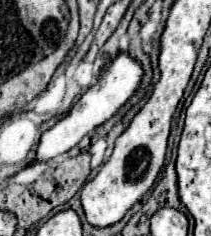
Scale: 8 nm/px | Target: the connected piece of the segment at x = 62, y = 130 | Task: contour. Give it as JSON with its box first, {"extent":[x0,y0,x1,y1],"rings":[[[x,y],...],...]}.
{"extent":[36,51,144,161],"rings":[[[122,51],[100,75],[100,79],[96,81],[96,85],[92,85],[82,97],[80,101],[70,109],[68,115],[64,115],[52,129],[42,133],[38,151],[36,151],[36,161],[48,161],[60,153],[70,151],[74,145],[80,143],[82,137],[86,137],[90,131],[94,131],[94,127],[104,125],[110,117],[114,117],[122,105],[126,105],[126,101],[136,95],[136,91],[140,89],[144,77],[144,69],[142,63],[136,61],[128,51]]]}

